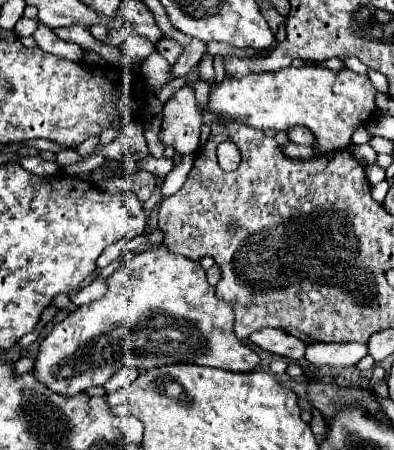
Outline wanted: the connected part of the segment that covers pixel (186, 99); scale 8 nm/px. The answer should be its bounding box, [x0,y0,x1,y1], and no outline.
[160,86,202,154]

